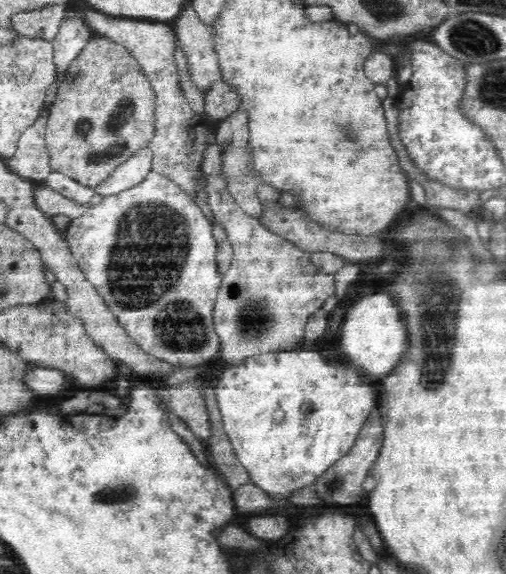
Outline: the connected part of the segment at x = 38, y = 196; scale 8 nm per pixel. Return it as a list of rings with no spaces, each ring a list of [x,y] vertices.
[[[43,184],[34,190],[34,201],[39,209],[47,216],[53,217],[56,214],[65,214],[74,219],[87,212],[88,202],[77,202],[55,192],[49,185]]]

